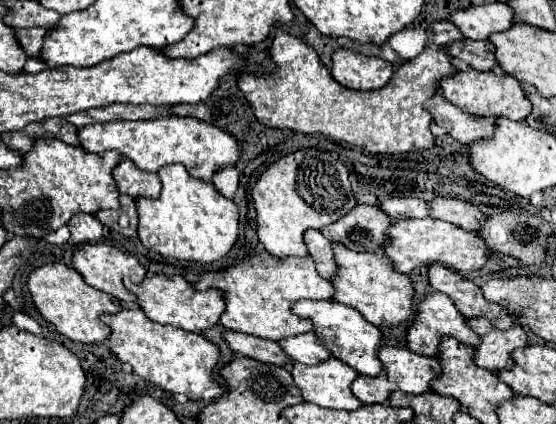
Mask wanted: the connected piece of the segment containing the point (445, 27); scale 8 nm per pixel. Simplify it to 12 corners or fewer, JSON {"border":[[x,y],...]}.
{"border":[[450,20],[428,28],[436,46],[462,40],[462,32]]}

